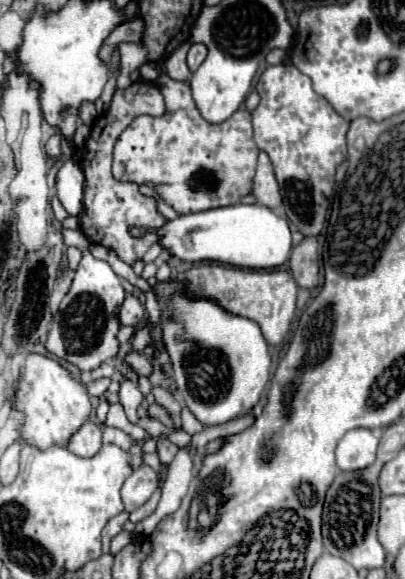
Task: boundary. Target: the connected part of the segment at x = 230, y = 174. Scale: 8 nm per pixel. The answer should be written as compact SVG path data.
M162 60L154 64L162 70L156 82L164 96L166 112L160 118L138 116L120 134L114 148L114 178L152 186L178 214L240 204L240 198L252 192L252 178L258 160L250 112L240 108L228 120L208 124L192 100L190 86L172 80L164 72Z

